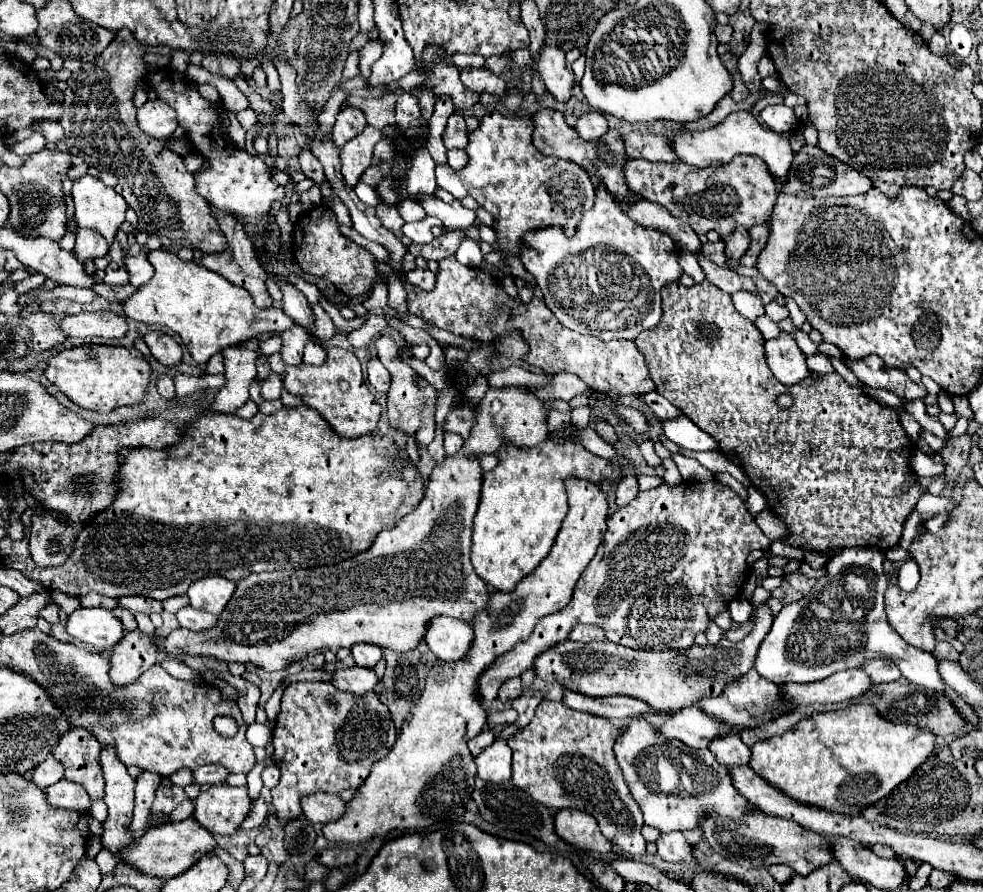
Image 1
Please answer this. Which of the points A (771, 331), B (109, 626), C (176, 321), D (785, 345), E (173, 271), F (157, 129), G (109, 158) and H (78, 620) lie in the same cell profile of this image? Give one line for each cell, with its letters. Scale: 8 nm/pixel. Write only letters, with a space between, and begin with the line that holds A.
A
B H
C E
D
F
G

